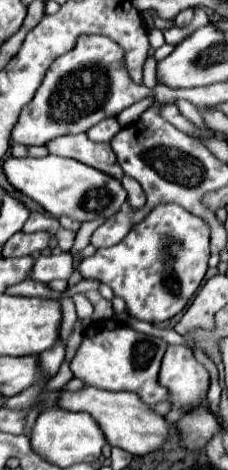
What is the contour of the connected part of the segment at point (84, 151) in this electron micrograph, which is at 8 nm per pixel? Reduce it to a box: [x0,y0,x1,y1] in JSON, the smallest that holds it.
[47,133,123,179]

